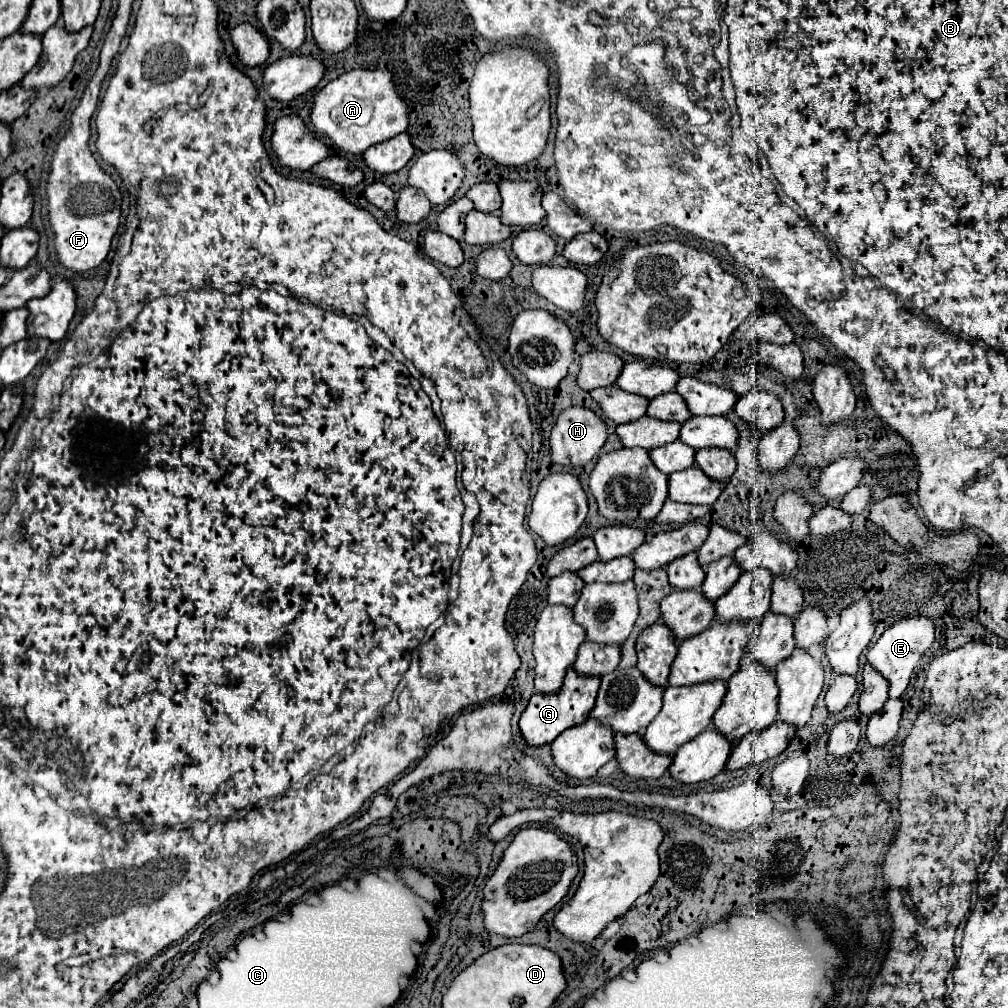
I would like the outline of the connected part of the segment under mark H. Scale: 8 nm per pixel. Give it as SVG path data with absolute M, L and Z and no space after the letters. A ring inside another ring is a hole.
M571 406L559 414L557 424L551 432L553 462L561 466L583 466L599 454L605 440L607 440L607 424L591 408Z

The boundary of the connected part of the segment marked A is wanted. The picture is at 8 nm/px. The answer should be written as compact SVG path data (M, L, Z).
M351 70L331 80L315 96L311 120L319 136L331 138L335 146L351 154L361 154L369 146L385 142L409 126L409 110L397 94L393 74L387 70Z

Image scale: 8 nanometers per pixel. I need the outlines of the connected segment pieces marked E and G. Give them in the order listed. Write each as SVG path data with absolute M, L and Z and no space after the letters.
M909 616L909 618L903 618L903 620L895 622L893 626L889 626L881 634L881 638L869 648L867 660L871 662L873 668L877 668L889 680L889 696L899 698L905 692L917 662L921 660L925 650L933 644L933 640L935 640L933 620L927 618L927 616Z
M567 668L563 686L555 694L533 694L519 720L521 734L527 740L527 744L529 746L551 744L567 728L583 724L595 706L599 682L601 682L601 676L579 676L579 672L575 672L573 668Z

